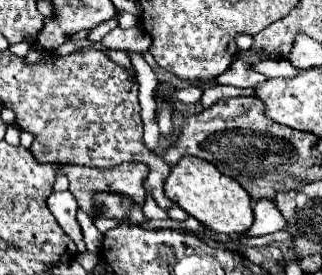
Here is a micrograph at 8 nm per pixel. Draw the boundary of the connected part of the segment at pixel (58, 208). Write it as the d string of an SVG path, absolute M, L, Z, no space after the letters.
M69 191L51 193L47 203L49 203L49 209L55 215L57 223L75 241L77 251L83 253L85 251L85 241L83 241L83 233L81 233L81 227L77 223L77 217L75 217L75 213L77 213L77 201L75 201L75 197Z

